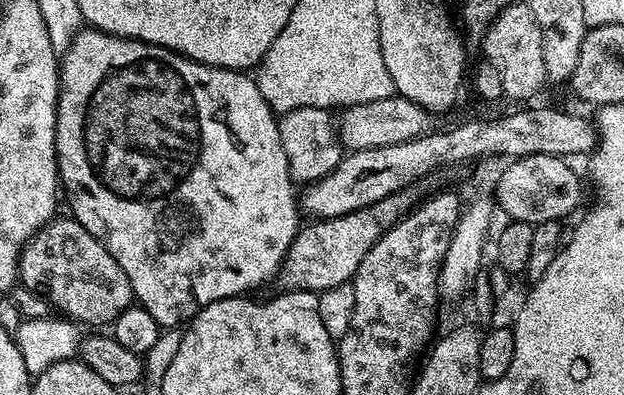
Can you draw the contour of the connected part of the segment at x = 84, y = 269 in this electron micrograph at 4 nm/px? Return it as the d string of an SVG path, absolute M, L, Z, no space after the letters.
M53 218L28 240L19 256L18 283L42 296L68 321L110 325L132 307L135 300L132 283L117 260L105 250L103 241L89 234L74 218L59 219Z

